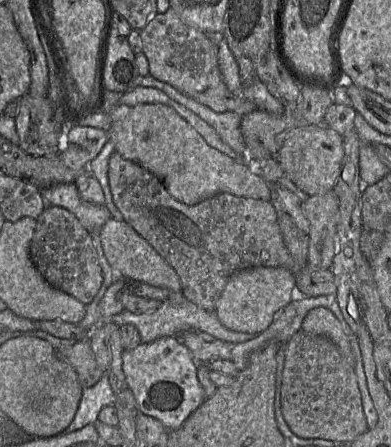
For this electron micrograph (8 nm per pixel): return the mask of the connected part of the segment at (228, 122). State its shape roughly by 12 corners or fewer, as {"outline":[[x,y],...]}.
{"outline":[[151,75],[133,86],[154,87],[207,122],[229,147],[246,158],[241,119],[216,112]]}

